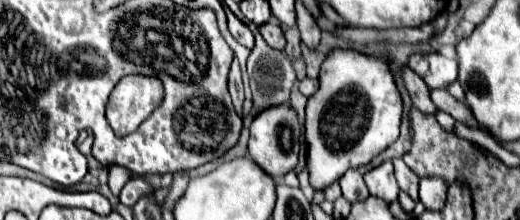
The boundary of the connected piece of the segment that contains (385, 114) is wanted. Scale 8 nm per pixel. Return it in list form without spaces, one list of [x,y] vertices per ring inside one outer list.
[[[331,50],[321,64],[319,90],[305,108],[307,172],[315,190],[337,182],[347,168],[369,164],[399,136],[401,96],[383,56],[367,56],[355,50]]]

